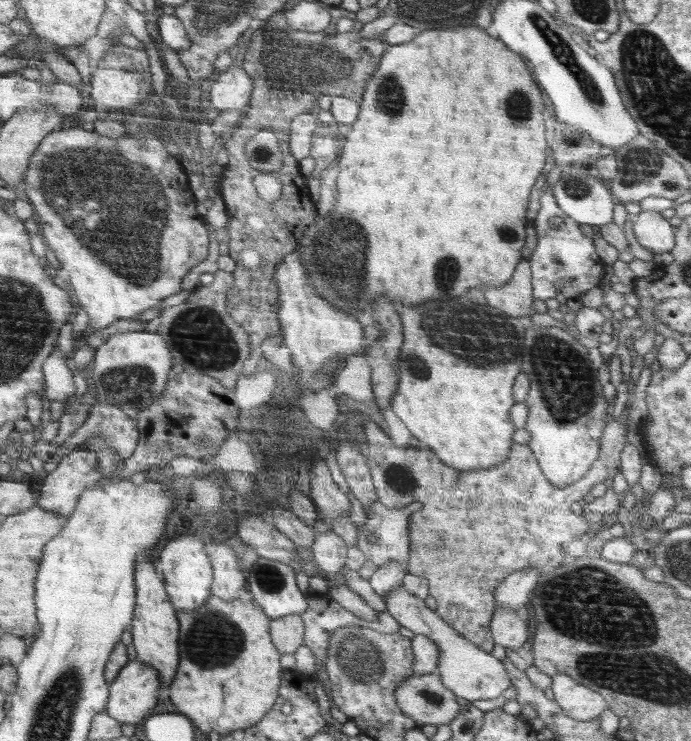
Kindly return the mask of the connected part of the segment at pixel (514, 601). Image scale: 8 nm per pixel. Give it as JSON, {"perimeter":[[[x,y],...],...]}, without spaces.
{"perimeter":[[[526,568],[506,577],[497,589],[497,608],[506,610],[520,610],[527,605],[532,589],[536,587],[538,577],[542,570],[538,568]]]}

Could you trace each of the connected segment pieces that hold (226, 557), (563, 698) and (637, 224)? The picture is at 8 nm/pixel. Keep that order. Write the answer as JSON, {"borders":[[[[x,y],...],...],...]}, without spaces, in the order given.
{"borders":[[[[218,544],[216,550],[211,550],[210,558],[213,560],[214,568],[214,596],[225,599],[226,602],[236,600],[246,580],[240,572],[240,565],[236,566],[236,556],[232,548],[228,548],[226,544]]],[[[560,673],[552,677],[552,684],[550,690],[554,693],[554,701],[561,706],[570,718],[577,719],[578,721],[590,721],[600,717],[600,714],[609,708],[609,702],[598,691],[592,690],[588,686],[584,686],[576,679],[570,678],[570,675]]],[[[645,210],[633,216],[632,230],[636,241],[652,253],[666,253],[674,249],[675,227],[659,212]]]]}

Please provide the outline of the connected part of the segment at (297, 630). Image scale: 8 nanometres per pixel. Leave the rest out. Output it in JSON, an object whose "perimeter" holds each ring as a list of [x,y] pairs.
{"perimeter":[[[300,614],[274,617],[270,624],[273,644],[282,656],[293,654],[304,644],[305,626]]]}

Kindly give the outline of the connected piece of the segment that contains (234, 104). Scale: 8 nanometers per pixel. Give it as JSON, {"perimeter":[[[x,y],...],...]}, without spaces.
{"perimeter":[[[232,64],[227,71],[216,75],[210,90],[211,109],[220,113],[224,110],[246,109],[252,95],[252,80],[242,65]]]}

